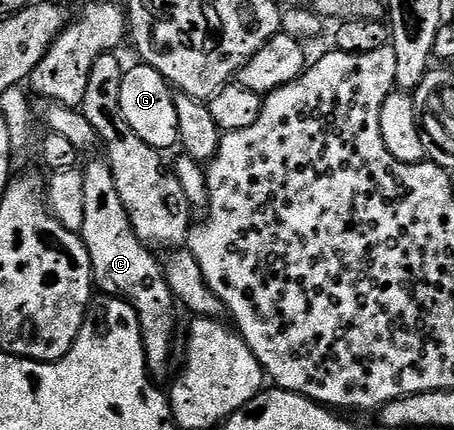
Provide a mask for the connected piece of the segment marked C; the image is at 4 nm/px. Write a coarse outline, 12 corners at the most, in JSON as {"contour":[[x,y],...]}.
{"contour":[[107,160],[82,172],[95,288],[134,307],[149,374],[169,380],[178,302]]}

